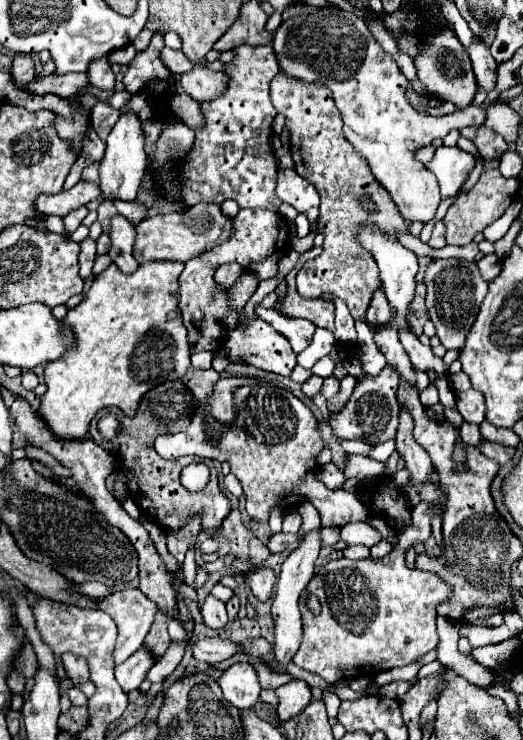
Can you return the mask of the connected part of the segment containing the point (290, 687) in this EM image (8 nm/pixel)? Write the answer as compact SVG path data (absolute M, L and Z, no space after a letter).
M293 679L285 685L285 693L279 693L277 715L281 721L289 721L291 717L303 713L303 709L311 703L311 687L303 679Z

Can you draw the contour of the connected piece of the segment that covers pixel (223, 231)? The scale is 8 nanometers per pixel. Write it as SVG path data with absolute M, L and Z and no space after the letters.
M197 203L187 209L179 207L179 211L173 211L167 215L155 215L139 223L139 237L135 241L135 259L139 263L159 261L159 259L187 263L189 259L199 257L201 253L229 241L233 233L235 233L233 219L225 217L219 205Z

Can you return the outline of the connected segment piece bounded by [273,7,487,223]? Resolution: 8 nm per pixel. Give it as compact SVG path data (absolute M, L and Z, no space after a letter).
M321 7L315 13L299 13L291 21L283 21L281 27L275 31L273 37L273 51L279 61L279 67L285 75L305 81L305 83L321 83L331 89L335 105L343 117L343 135L345 139L367 159L375 179L391 193L395 205L399 207L401 215L409 221L431 221L441 195L435 181L435 175L427 171L427 167L415 159L415 153L427 145L431 145L433 139L443 139L453 127L469 127L469 125L483 125L487 117L485 105L471 105L471 109L465 109L463 113L455 111L443 117L431 117L417 113L409 101L405 99L405 87L407 79L393 61L389 53L383 51L383 47L375 41L373 33L369 31L369 25L365 19L357 17L351 11L339 11L337 7Z

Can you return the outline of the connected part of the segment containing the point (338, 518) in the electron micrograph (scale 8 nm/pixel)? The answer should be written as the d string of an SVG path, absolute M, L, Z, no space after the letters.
M221 377L215 385L211 401L199 403L199 409L195 411L187 431L157 437L155 449L165 459L197 455L229 461L231 473L243 485L247 513L257 523L269 523L271 511L275 507L291 511L293 507L309 501L321 513L323 527L343 527L351 522L366 522L392 546L397 544L397 533L385 523L381 515L369 513L359 499L353 499L353 493L331 491L325 487L317 469L317 457L325 449L317 417L291 391L279 389L263 379Z

